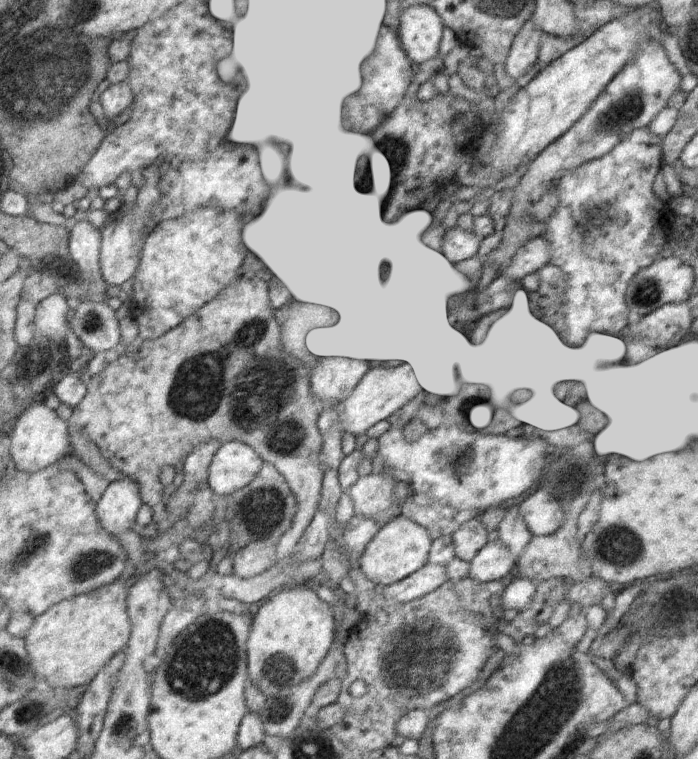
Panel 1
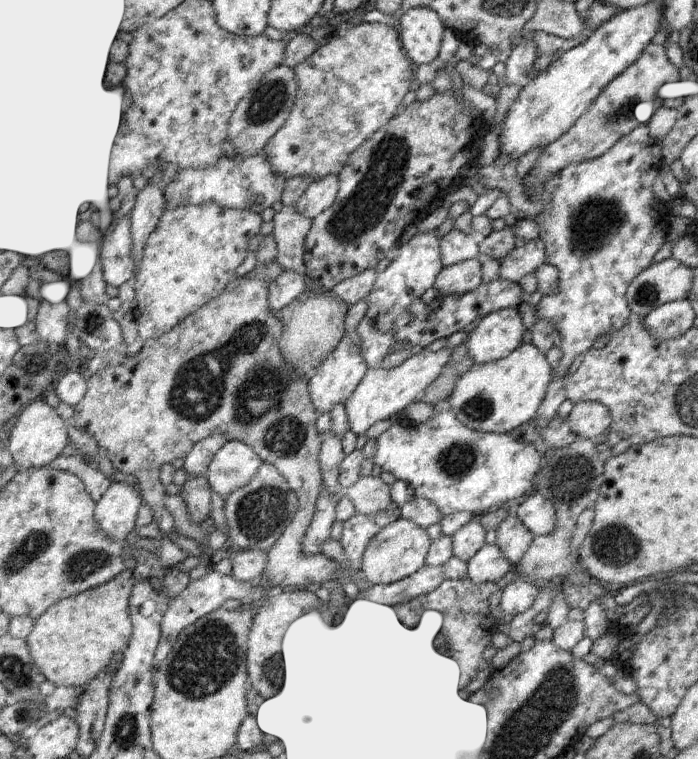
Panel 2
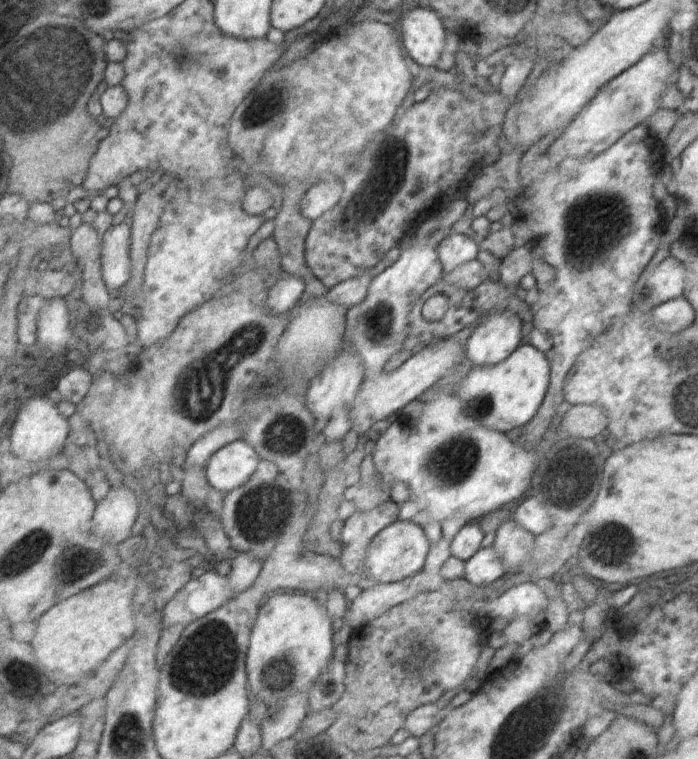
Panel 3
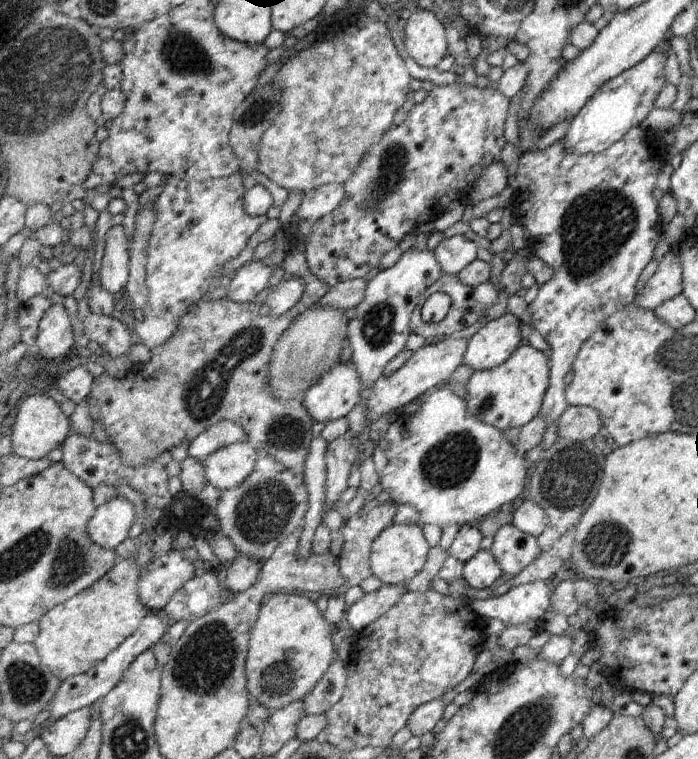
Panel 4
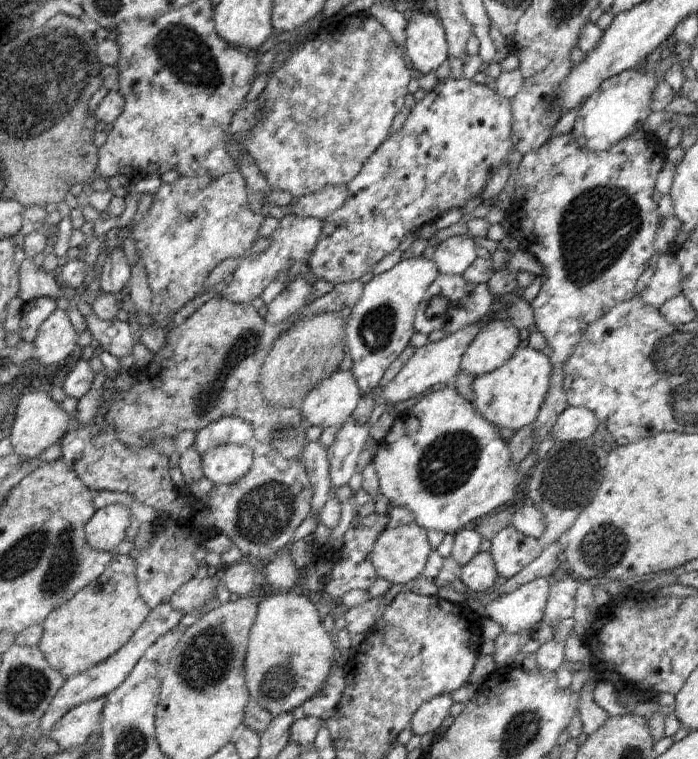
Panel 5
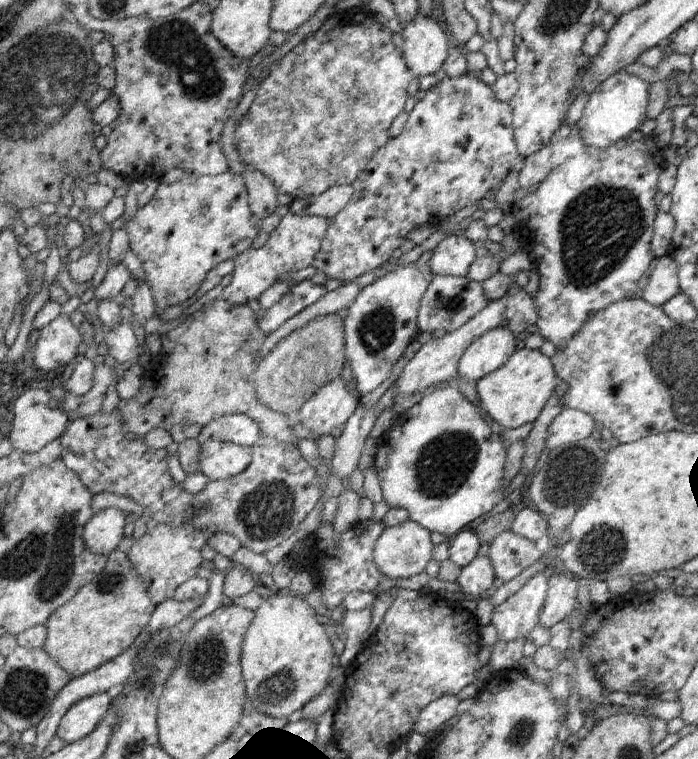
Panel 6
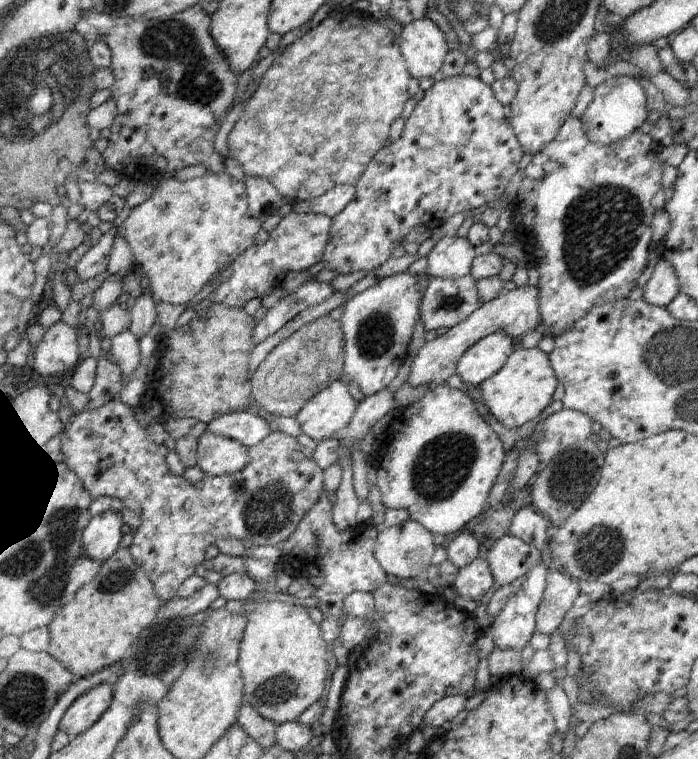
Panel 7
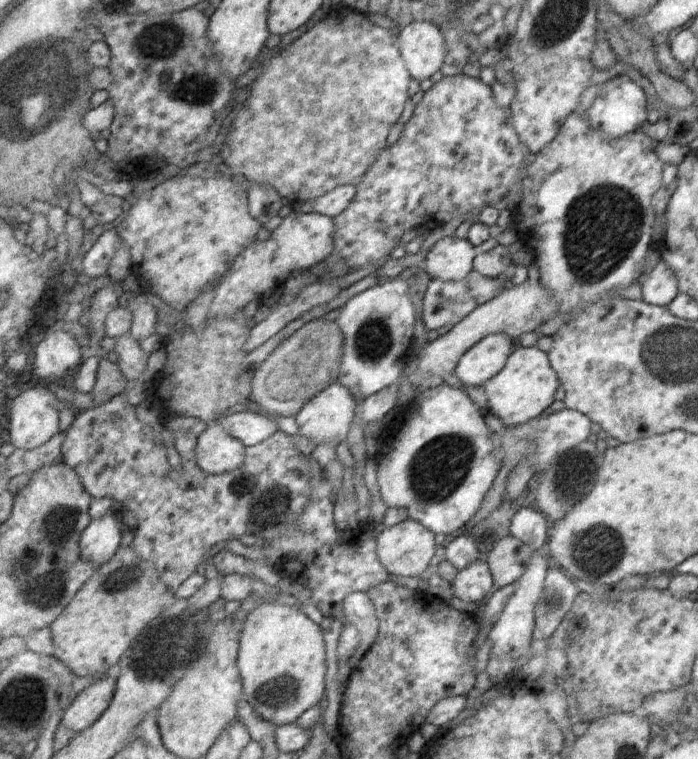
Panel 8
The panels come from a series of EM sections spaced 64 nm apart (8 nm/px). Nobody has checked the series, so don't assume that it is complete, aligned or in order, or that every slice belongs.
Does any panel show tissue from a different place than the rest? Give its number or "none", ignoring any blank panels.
none

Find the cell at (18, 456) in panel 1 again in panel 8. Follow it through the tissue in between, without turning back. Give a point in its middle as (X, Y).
(34, 421)

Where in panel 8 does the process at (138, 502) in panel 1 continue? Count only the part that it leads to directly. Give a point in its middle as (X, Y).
(102, 541)

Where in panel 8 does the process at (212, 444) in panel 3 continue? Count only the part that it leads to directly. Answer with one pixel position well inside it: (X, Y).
(251, 429)

